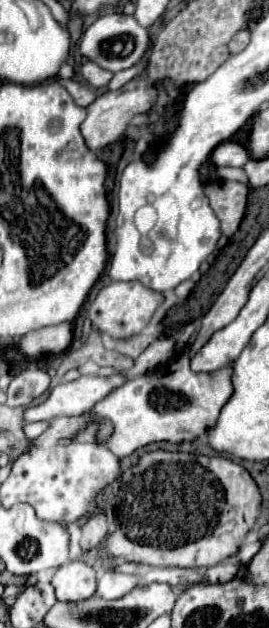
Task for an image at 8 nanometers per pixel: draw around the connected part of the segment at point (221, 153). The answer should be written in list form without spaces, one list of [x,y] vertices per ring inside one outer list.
[[[232,141],[220,143],[218,149],[214,149],[212,153],[212,161],[218,167],[242,167],[248,159],[250,159],[250,153],[242,145]]]

